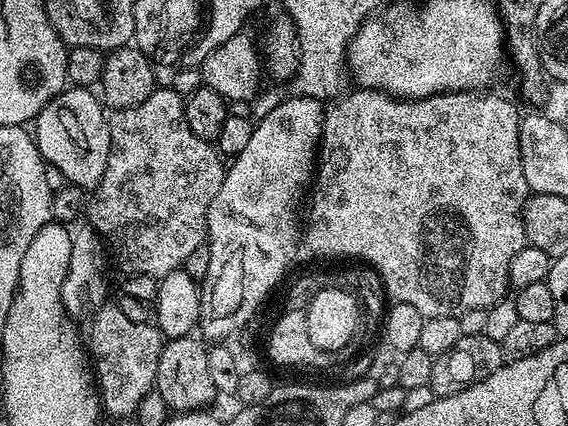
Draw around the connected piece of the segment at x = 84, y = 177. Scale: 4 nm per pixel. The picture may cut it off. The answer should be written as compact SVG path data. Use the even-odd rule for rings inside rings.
M67 88L56 95L38 113L32 133L43 162L47 166L60 168L67 183L83 188L93 188L100 184L104 168L108 168L110 123L107 111L93 89Z

